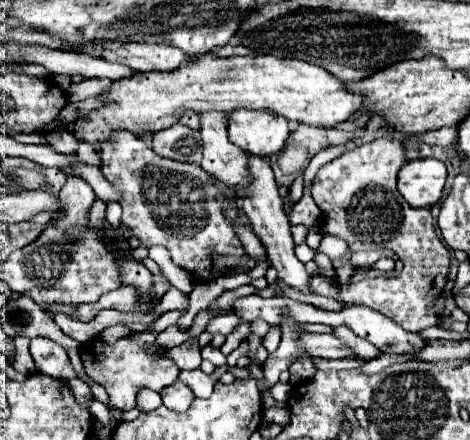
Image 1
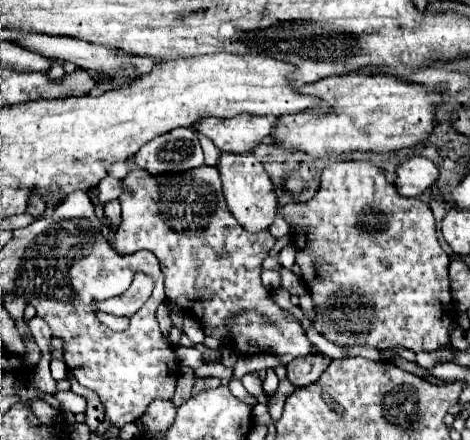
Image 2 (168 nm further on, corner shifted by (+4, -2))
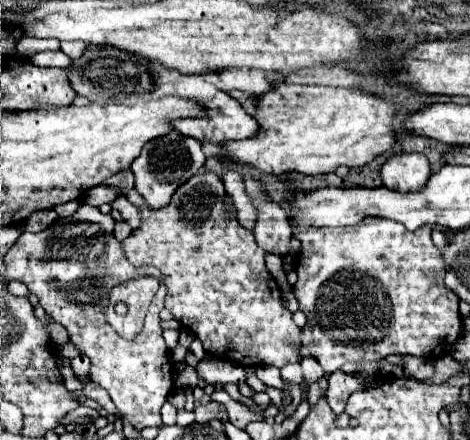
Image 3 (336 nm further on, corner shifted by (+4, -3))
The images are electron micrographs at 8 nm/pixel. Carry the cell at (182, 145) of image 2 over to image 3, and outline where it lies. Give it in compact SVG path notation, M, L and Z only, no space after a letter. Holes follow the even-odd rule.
M170 132L164 138L156 138L150 140L140 156L132 162L132 172L134 172L134 188L140 192L140 196L144 198L146 206L152 210L164 208L170 204L172 194L176 192L176 188L180 188L184 184L184 180L190 180L196 172L202 170L204 166L204 152L200 148L198 140L188 140L188 136L180 136L178 132Z

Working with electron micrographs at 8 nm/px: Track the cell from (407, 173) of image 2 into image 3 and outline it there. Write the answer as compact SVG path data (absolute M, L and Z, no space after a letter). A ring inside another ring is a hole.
M402 152L384 162L380 168L380 178L386 188L400 192L416 192L424 188L430 178L430 162L424 154Z

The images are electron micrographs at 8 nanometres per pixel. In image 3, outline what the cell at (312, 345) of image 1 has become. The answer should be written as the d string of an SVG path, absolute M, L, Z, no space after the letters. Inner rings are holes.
M198 172L186 184L176 190L172 204L158 212L144 208L136 190L128 192L128 200L142 212L142 226L134 230L122 248L134 268L154 266L160 270L166 284L166 308L176 320L194 336L200 338L204 350L212 356L226 356L232 352L236 358L242 356L240 366L276 366L282 368L288 362L300 362L294 342L300 338L300 328L294 324L292 314L282 306L280 288L266 270L266 252L254 242L254 234L238 224L234 216L224 210L224 184L212 172Z

